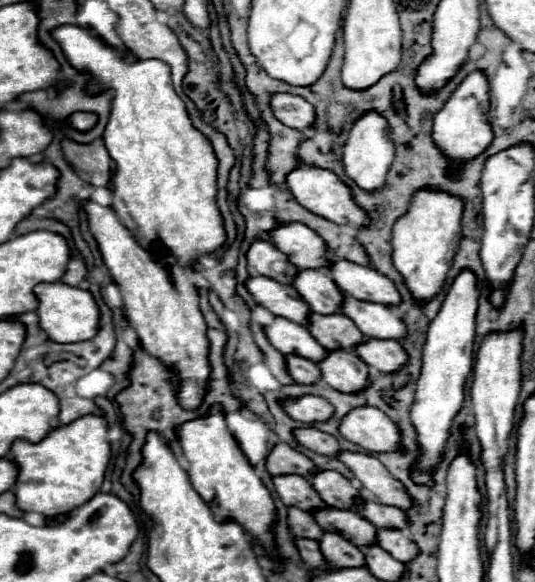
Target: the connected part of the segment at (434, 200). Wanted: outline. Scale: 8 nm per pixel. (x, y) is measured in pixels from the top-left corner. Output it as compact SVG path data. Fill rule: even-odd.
M422 188L412 194L406 214L402 214L402 218L398 218L398 222L394 224L392 260L396 270L404 276L410 292L420 302L434 298L442 288L442 282L452 266L452 258L462 238L460 234L462 212L464 212L462 198L444 190Z

